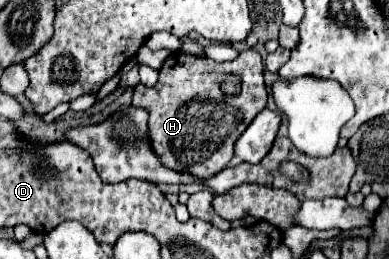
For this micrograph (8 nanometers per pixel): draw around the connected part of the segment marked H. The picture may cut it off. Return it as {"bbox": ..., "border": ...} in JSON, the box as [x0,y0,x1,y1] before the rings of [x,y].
{"bbox":[132,49,266,179],"border":[[[256,49],[240,51],[236,59],[226,63],[172,53],[160,69],[158,83],[154,87],[140,83],[132,95],[132,105],[148,111],[150,147],[160,163],[198,179],[210,179],[230,163],[234,143],[266,103],[264,65]]]}

